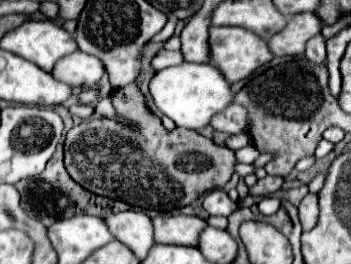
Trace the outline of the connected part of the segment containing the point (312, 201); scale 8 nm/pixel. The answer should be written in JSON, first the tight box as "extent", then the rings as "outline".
{"extent":[298,194,318,232],"outline":[[[316,194],[304,196],[304,200],[298,206],[298,216],[300,216],[304,232],[308,232],[316,226],[316,220],[318,220],[318,196]]]}

